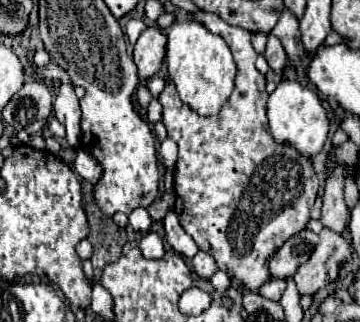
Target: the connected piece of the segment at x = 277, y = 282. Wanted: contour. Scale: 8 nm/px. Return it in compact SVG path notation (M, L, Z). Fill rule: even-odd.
M271 279L269 283L265 283L259 289L259 295L263 295L265 299L271 299L271 301L279 301L283 291L285 291L285 281L283 279Z

